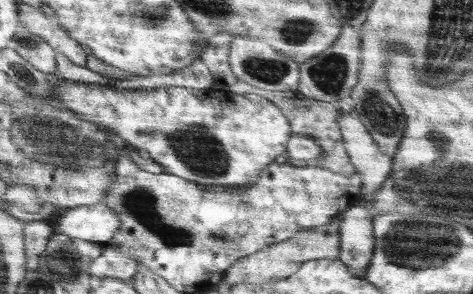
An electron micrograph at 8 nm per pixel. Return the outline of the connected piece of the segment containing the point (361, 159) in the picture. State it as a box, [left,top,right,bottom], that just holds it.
[337,113,392,194]

